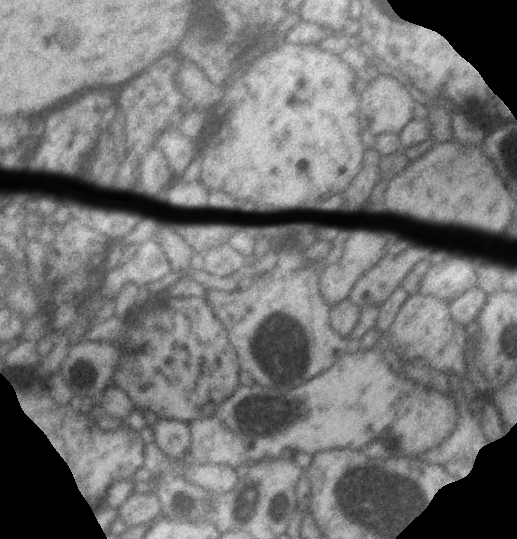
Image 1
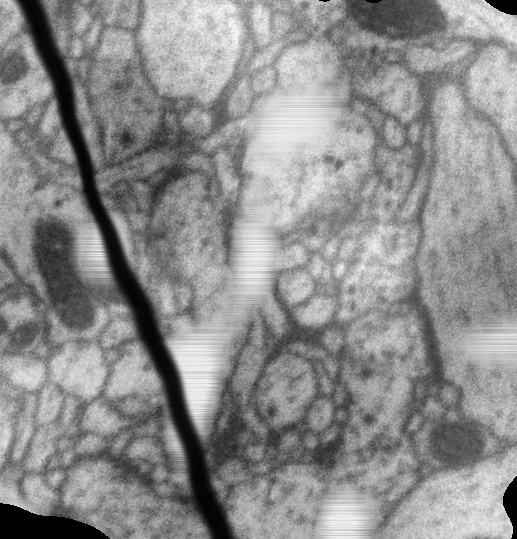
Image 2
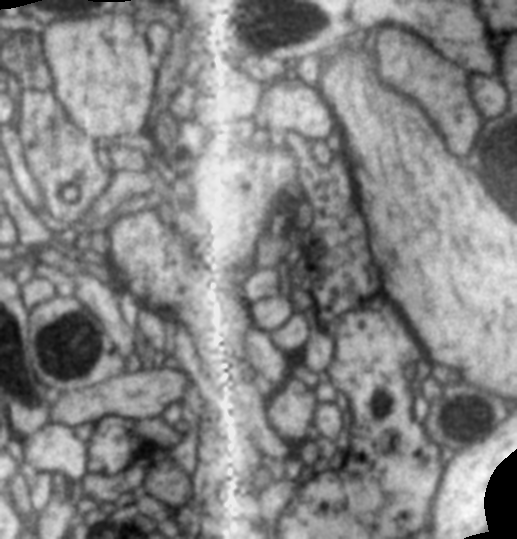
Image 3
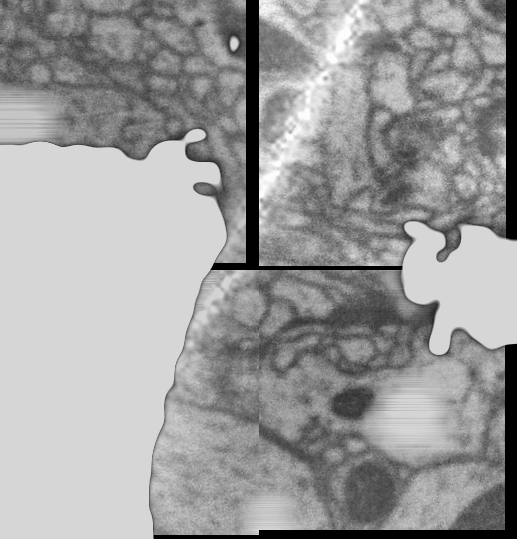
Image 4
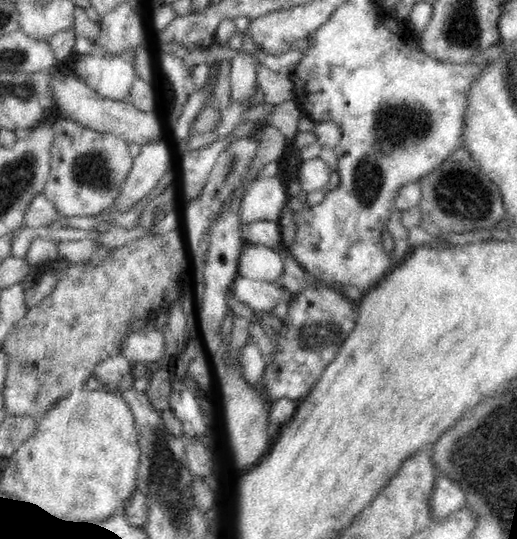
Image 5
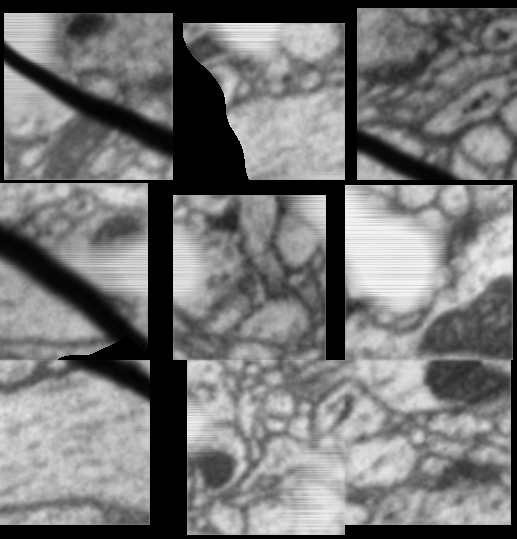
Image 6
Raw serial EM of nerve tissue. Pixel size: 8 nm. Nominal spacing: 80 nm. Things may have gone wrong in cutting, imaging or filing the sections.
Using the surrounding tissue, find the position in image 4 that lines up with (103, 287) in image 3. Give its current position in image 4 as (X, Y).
(228, 158)

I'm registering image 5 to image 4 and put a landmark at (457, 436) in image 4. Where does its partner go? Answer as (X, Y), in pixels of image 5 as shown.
(433, 92)

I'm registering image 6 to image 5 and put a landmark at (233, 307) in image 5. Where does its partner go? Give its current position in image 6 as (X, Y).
(433, 153)

